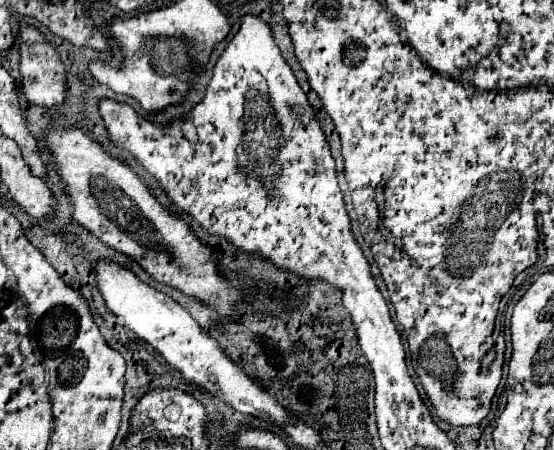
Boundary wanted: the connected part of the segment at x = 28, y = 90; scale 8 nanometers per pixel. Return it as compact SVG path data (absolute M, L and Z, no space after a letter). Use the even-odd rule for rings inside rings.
M21 43L21 95L39 107L61 107L67 99L67 71L49 43Z

